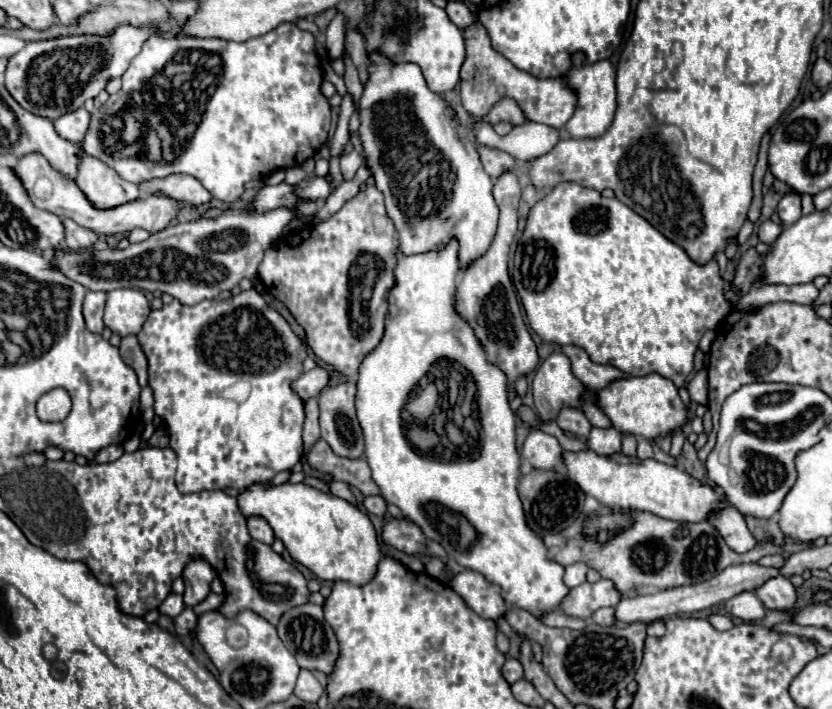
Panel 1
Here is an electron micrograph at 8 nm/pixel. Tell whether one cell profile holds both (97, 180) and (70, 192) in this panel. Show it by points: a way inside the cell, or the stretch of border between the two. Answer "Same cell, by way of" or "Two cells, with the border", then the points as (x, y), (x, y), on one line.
Two cells, with the border (75, 179), (80, 189), (86, 194), (86, 197), (100, 209), (111, 209), (113, 206), (123, 205), (125, 202), (134, 201), (134, 199), (141, 196)

